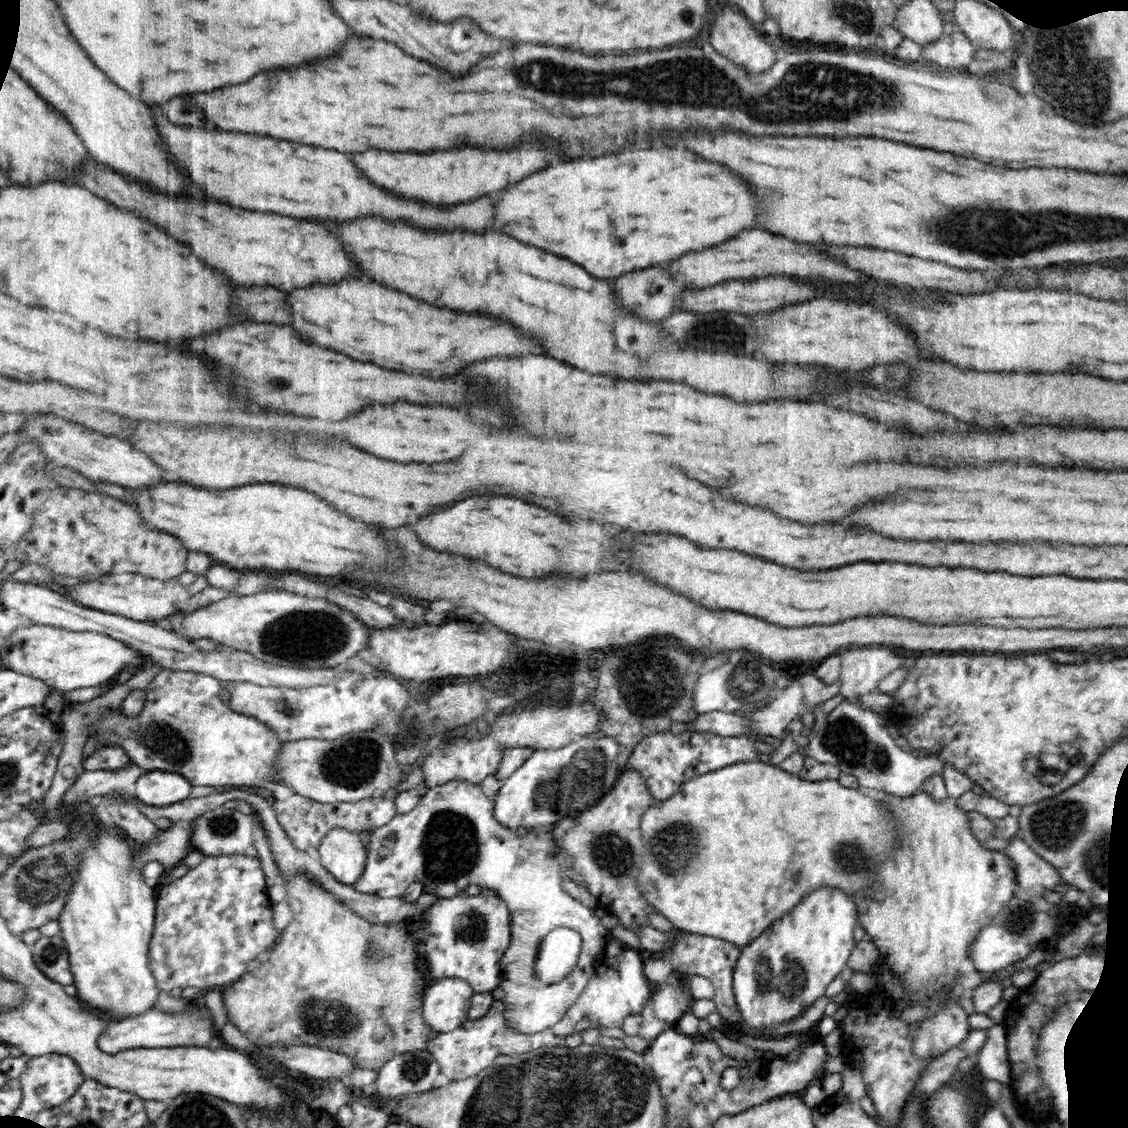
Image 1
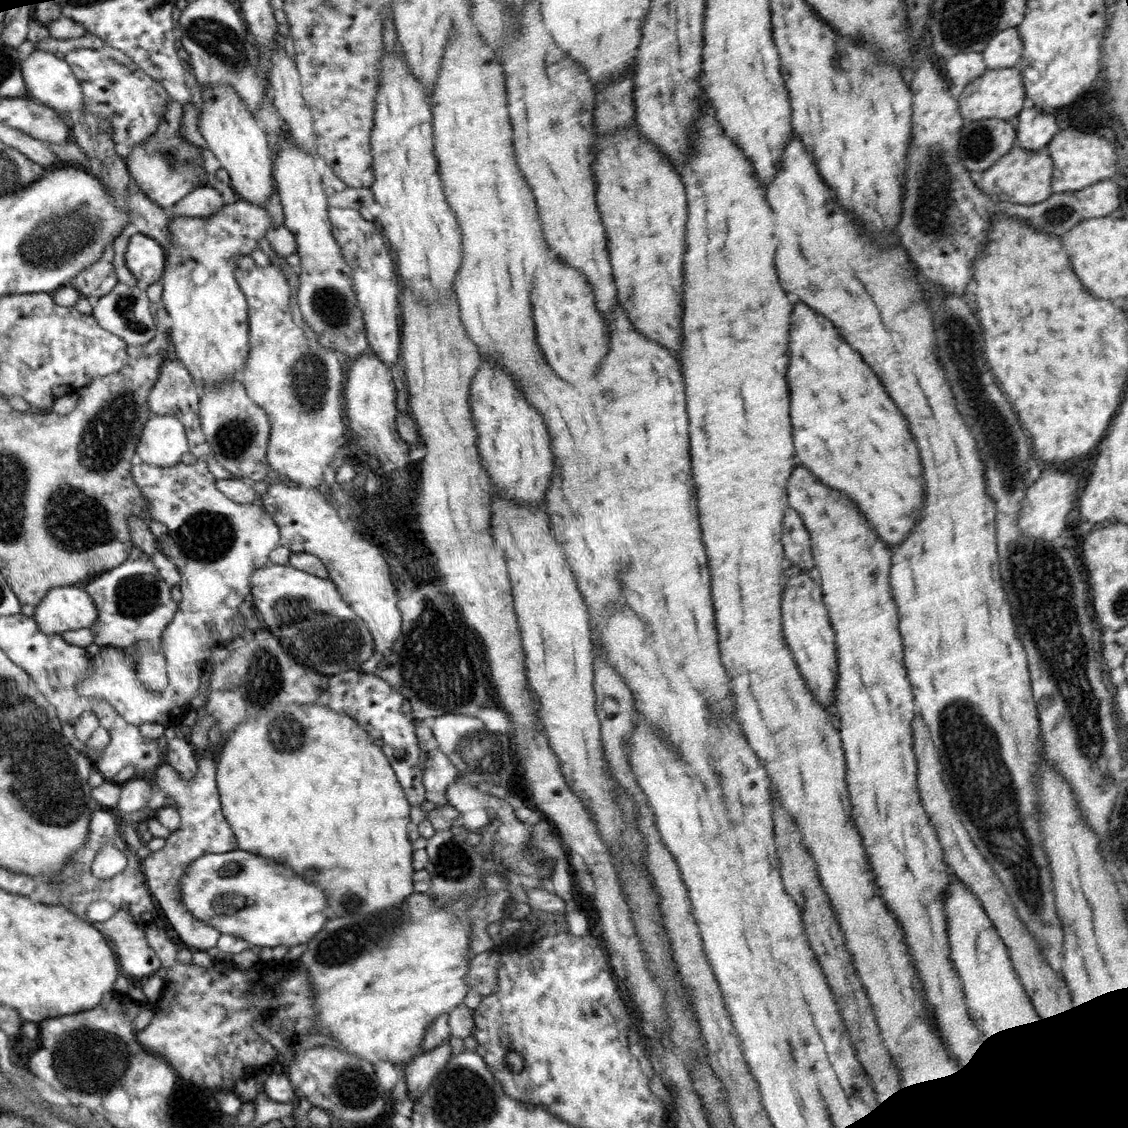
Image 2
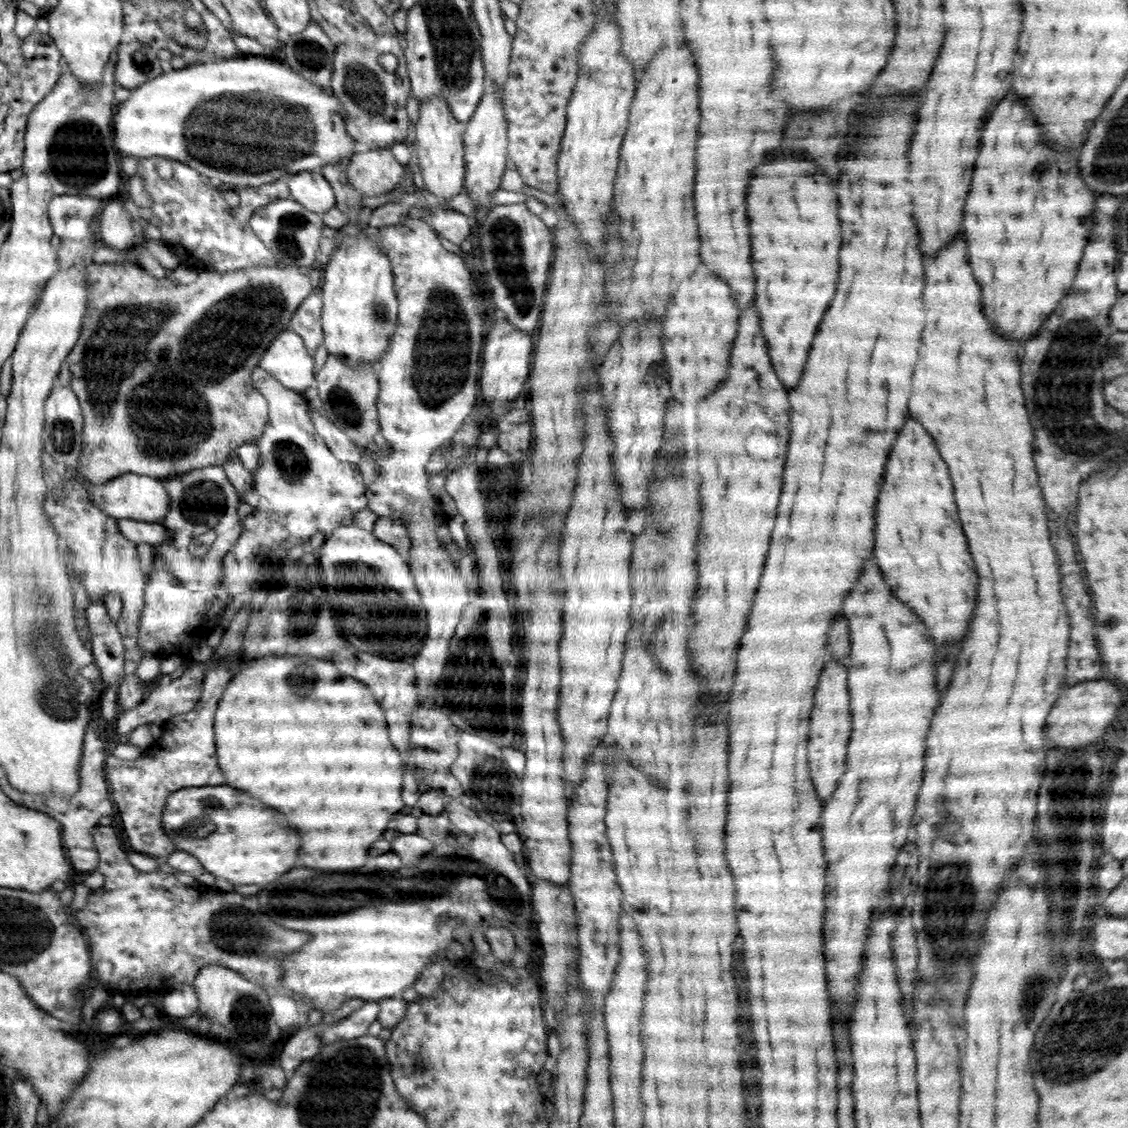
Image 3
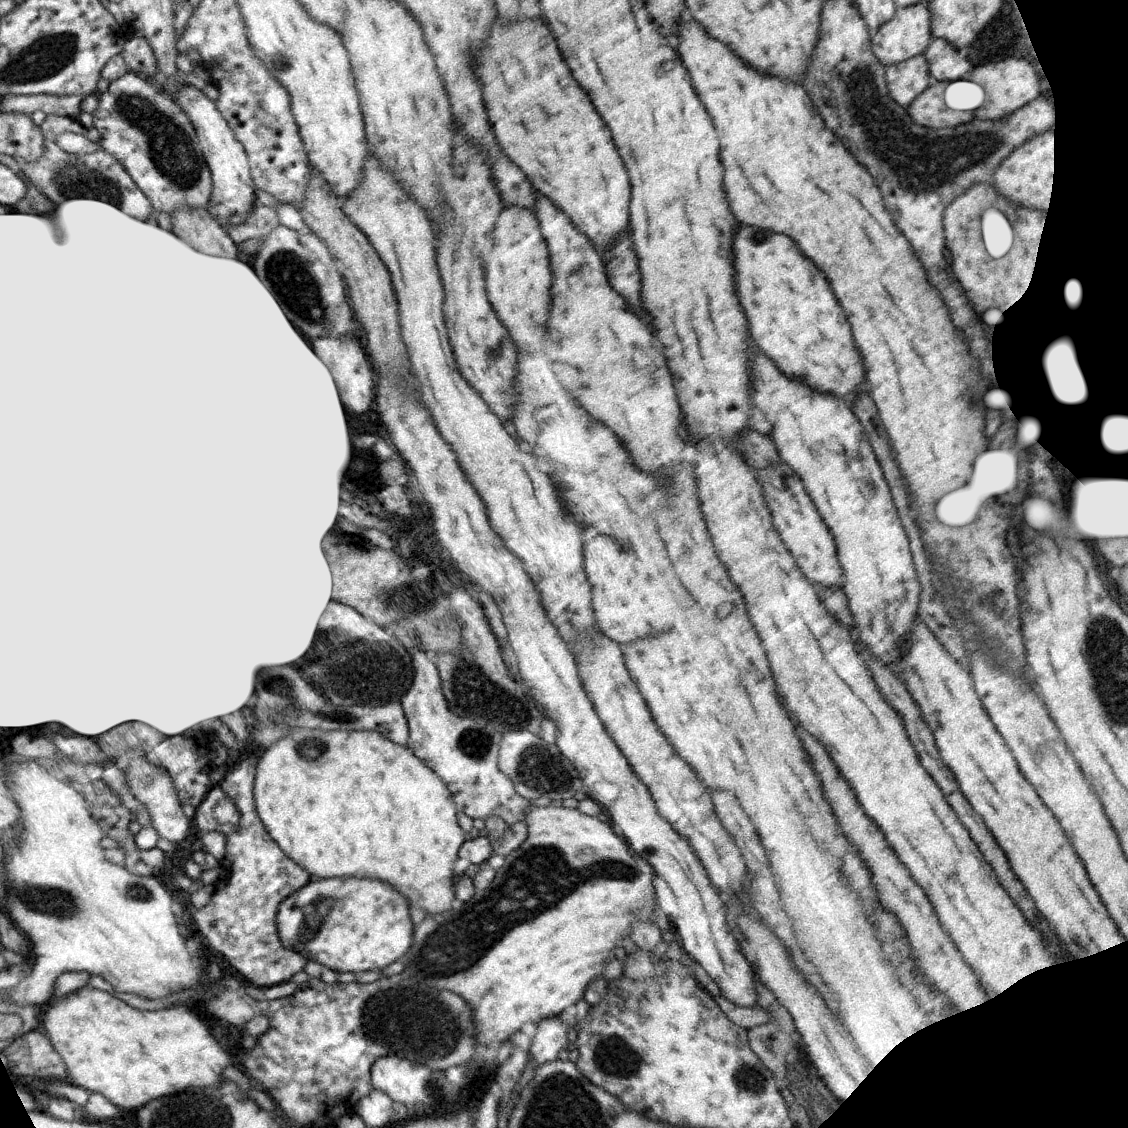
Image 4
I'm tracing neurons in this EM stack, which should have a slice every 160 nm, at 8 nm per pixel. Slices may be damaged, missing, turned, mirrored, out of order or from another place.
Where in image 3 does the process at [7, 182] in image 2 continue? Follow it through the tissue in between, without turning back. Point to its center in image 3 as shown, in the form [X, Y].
[160, 7]

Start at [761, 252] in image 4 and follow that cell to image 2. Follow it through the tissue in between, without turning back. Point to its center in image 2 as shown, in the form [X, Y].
[849, 430]

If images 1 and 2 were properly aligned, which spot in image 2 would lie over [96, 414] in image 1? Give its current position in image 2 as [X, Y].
[459, 46]

